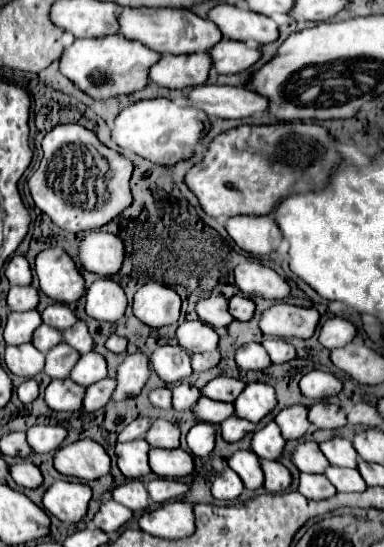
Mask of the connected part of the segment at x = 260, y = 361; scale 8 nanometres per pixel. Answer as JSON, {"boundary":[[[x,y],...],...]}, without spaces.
{"boundary":[[[249,342],[243,348],[239,348],[235,354],[235,360],[237,360],[237,366],[243,370],[265,370],[271,364],[265,348],[257,342]]]}

